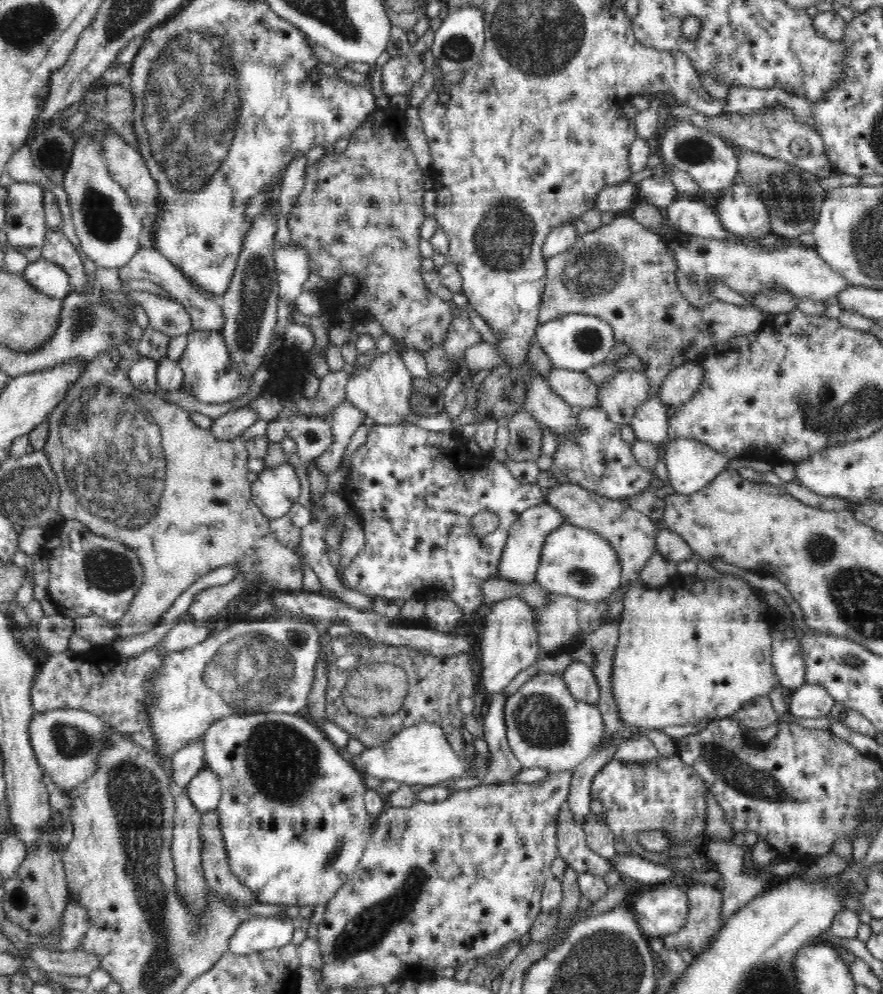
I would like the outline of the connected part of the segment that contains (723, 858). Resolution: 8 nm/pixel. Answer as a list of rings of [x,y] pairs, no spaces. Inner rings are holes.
[[[710,840],[706,844],[707,857],[713,862],[723,879],[722,920],[730,921],[738,908],[750,902],[756,894],[760,894],[766,881],[760,876],[750,877],[742,873],[748,857],[747,846],[737,842],[718,842]]]

